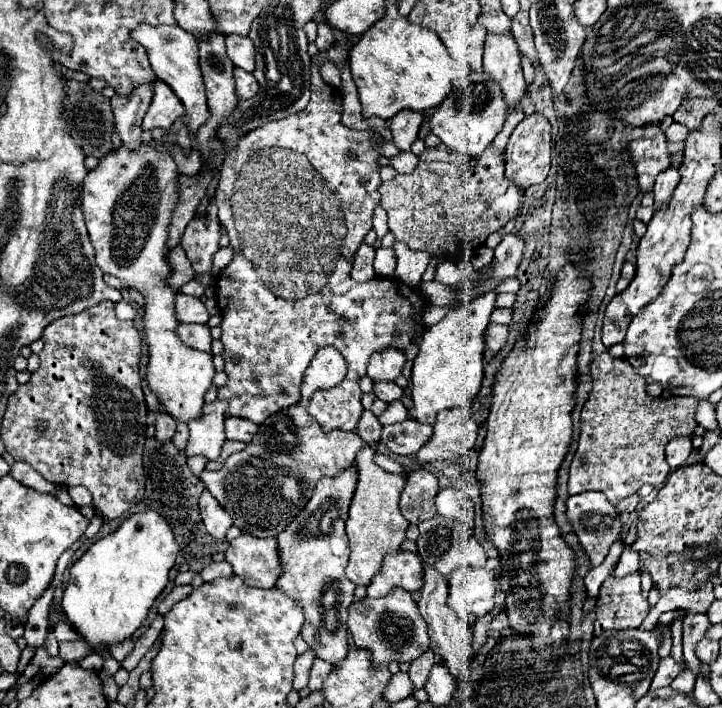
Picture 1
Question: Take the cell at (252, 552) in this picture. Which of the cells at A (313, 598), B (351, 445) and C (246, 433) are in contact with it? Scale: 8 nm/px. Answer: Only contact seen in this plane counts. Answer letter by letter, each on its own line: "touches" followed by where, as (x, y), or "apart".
A: touches (280, 559)
B: touches (258, 537)
C: apart

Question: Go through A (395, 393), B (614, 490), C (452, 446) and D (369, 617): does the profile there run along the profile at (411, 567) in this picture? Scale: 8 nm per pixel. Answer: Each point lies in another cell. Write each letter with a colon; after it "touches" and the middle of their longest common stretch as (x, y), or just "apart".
A: apart
B: apart
C: apart
D: touches (389, 593)

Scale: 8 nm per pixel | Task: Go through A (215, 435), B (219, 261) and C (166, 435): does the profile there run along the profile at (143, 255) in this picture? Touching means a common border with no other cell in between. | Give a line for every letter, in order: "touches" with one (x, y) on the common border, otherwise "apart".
A: touches (200, 416)
B: apart
C: touches (170, 416)

